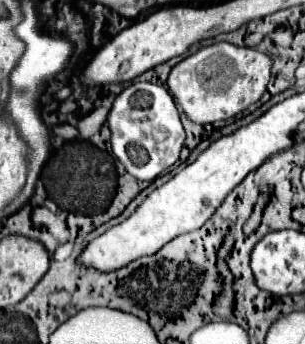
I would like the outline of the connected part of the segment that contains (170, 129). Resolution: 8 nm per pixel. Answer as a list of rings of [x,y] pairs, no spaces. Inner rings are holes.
[[[137,81],[129,85],[117,95],[107,115],[107,125],[111,131],[113,155],[139,181],[153,181],[157,175],[169,171],[179,159],[185,131],[175,101],[163,85],[147,81]]]

